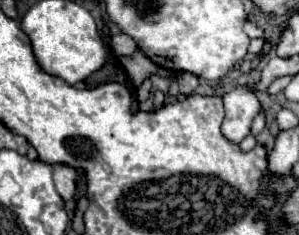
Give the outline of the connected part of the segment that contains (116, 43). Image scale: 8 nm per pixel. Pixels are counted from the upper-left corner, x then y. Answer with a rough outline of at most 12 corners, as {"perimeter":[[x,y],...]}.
{"perimeter":[[116,34],[110,46],[116,56],[132,56],[136,42],[126,34]]}

